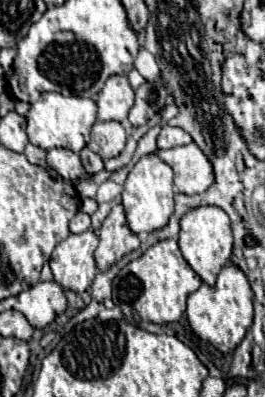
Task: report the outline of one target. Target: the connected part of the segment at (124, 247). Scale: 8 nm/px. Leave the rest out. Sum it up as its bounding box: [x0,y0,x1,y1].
[94,205,140,271]

